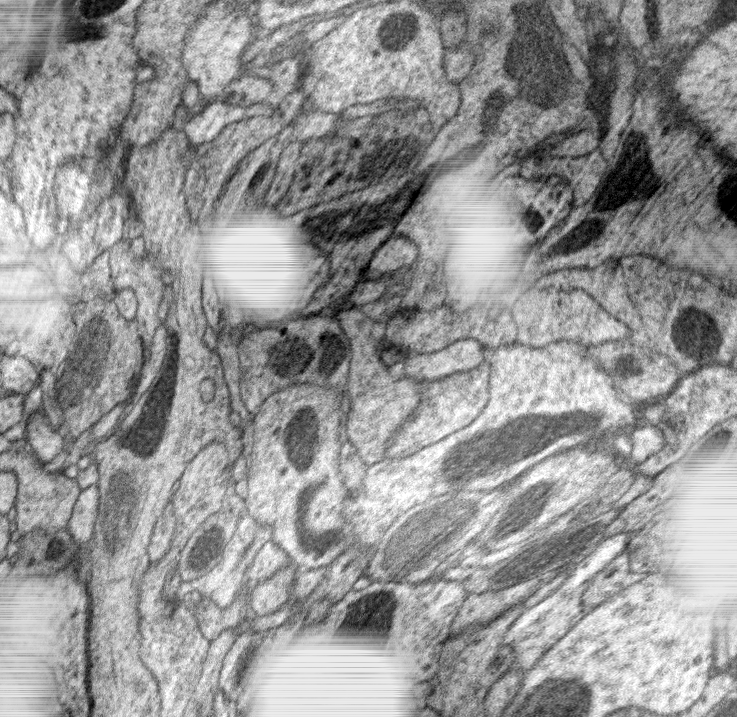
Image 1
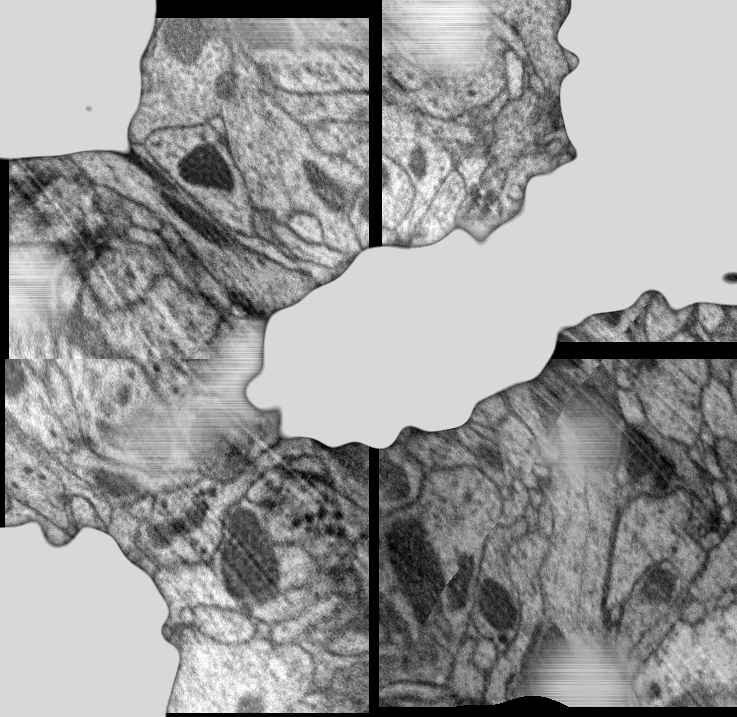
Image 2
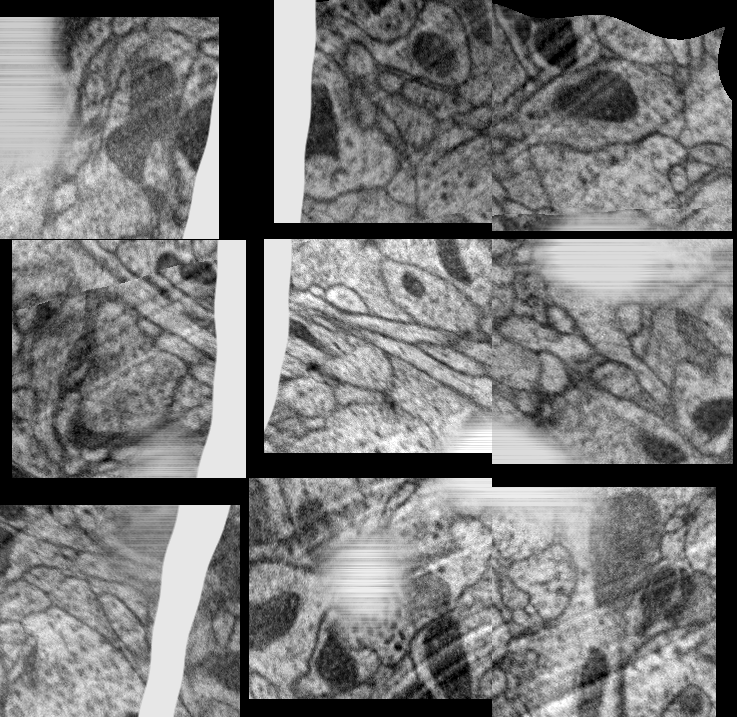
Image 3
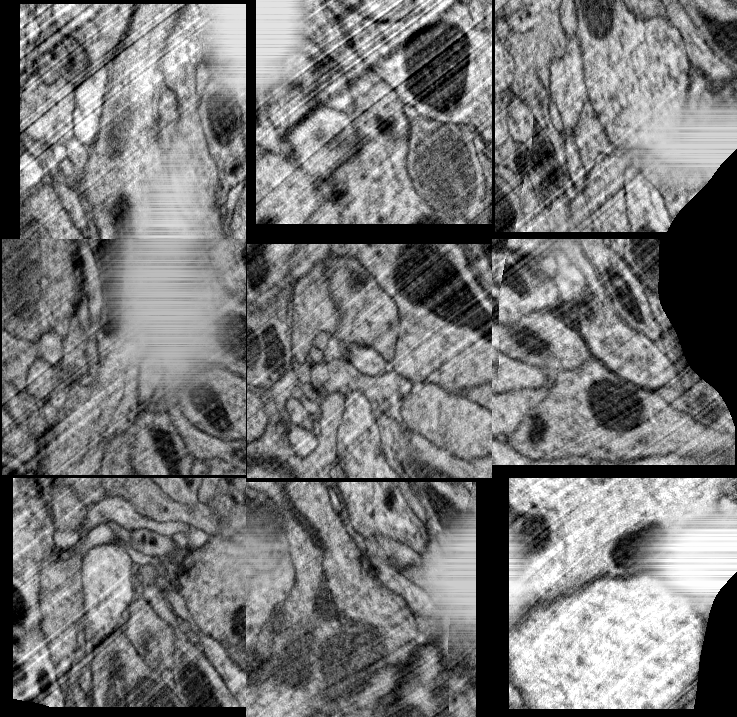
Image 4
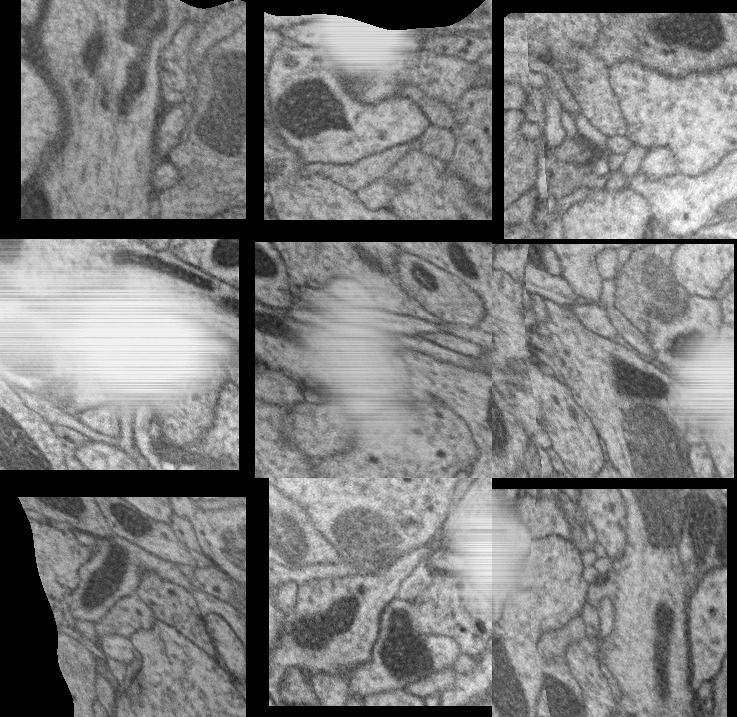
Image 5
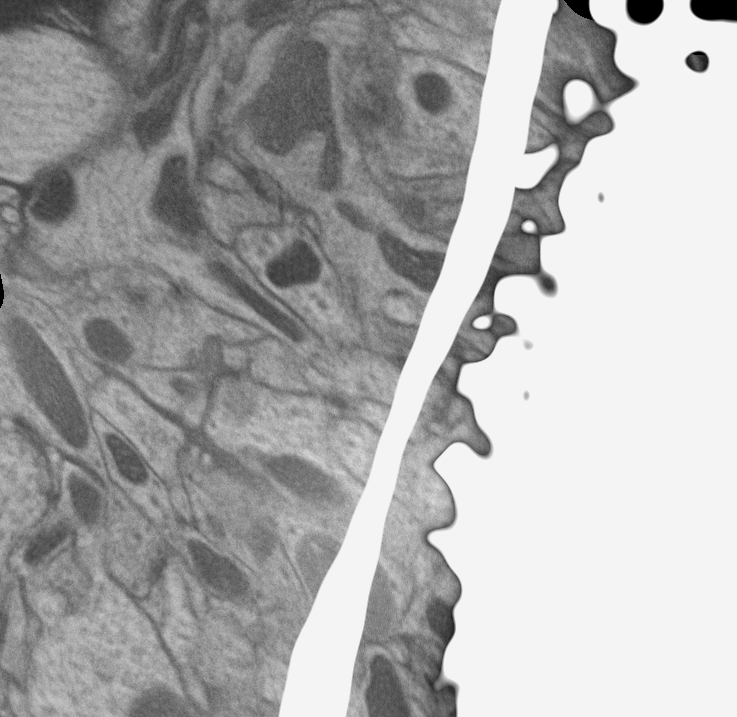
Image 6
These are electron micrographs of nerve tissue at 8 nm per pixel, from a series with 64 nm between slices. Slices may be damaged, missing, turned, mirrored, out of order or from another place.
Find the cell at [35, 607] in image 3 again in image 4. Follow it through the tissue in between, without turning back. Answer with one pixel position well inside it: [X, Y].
[672, 182]

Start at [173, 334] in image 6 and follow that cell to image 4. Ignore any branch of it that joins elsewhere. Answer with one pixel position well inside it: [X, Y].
[405, 452]

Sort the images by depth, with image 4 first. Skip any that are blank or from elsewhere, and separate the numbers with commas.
4, 1, 6, 2, 5, 3

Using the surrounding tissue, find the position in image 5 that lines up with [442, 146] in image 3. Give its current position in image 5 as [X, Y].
[473, 87]

